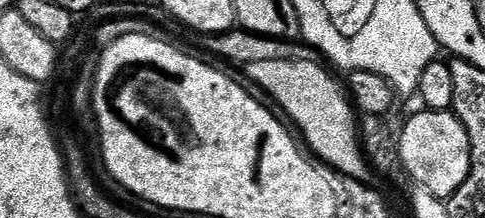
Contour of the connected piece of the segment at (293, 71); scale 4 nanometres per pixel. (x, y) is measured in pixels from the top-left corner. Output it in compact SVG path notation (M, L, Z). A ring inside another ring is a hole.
M262 61L248 67L247 75L251 82L258 83L289 114L288 122L294 128L297 126L301 130L300 138L302 140L305 138L309 142L308 150L322 164L330 163L335 170L342 171L346 175L346 180L365 181L368 175L371 175L371 168L368 159L365 158L361 150L358 116L355 114L355 108L347 98L342 84L340 87L323 68L321 63L312 63L311 61Z

